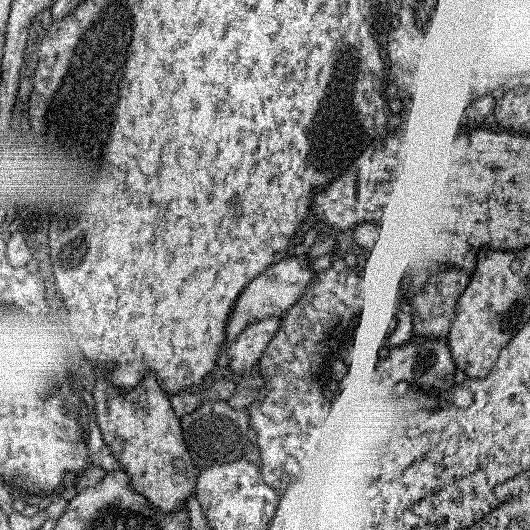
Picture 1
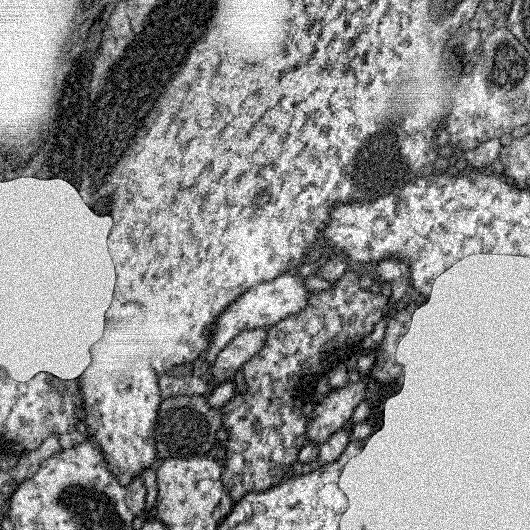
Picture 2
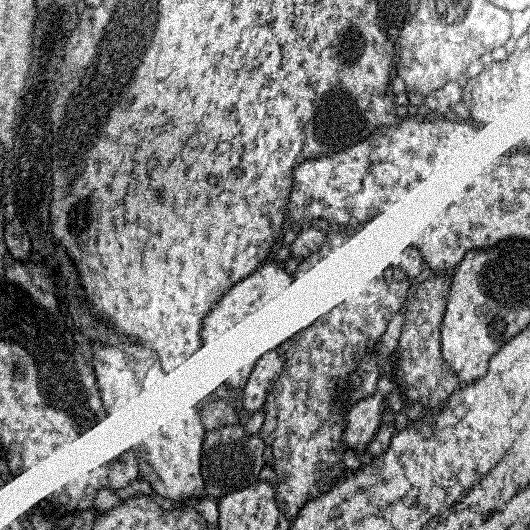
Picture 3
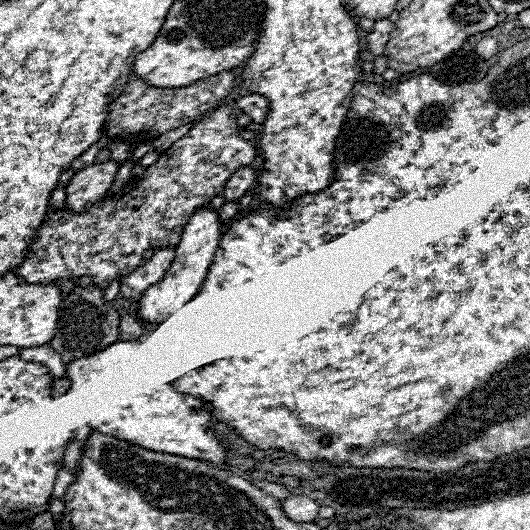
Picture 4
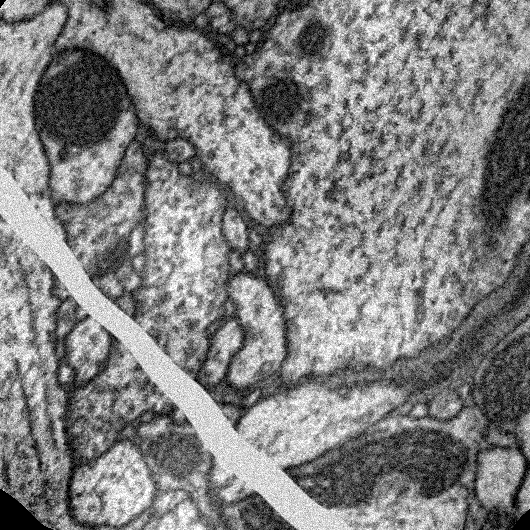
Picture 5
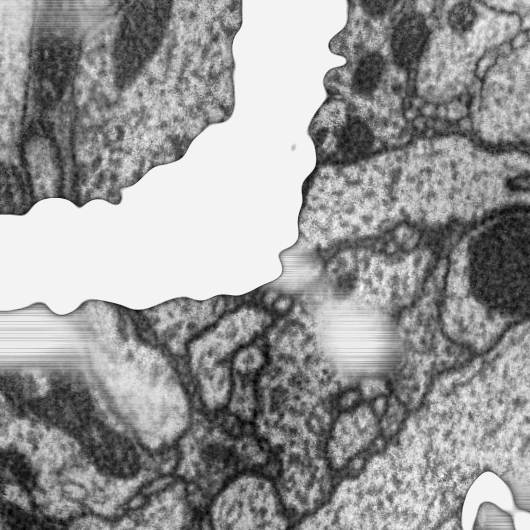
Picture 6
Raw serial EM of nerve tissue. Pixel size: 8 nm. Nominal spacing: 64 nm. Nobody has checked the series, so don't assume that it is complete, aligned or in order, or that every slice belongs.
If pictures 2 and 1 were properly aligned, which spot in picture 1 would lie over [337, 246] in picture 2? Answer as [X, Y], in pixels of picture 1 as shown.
[316, 226]

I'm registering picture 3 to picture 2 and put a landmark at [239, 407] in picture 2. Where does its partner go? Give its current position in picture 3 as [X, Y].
[278, 422]

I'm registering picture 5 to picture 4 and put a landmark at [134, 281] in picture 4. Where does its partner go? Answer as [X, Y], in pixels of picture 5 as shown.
[214, 363]

